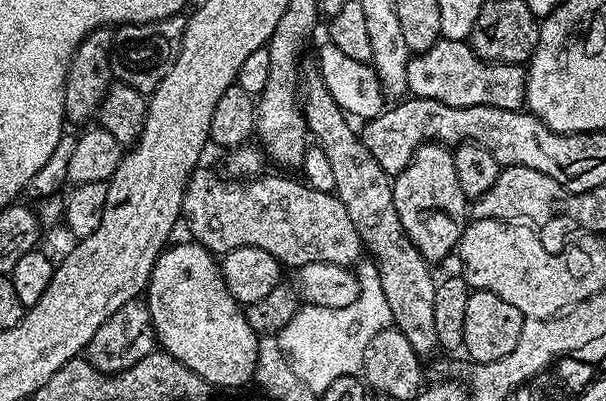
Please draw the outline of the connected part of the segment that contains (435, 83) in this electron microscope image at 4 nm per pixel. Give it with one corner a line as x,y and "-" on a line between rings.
439,39
434,46
413,55
407,64
407,86
412,96
430,98
448,106
496,106
519,111
525,105
527,69
519,64
502,64
483,60
467,41

